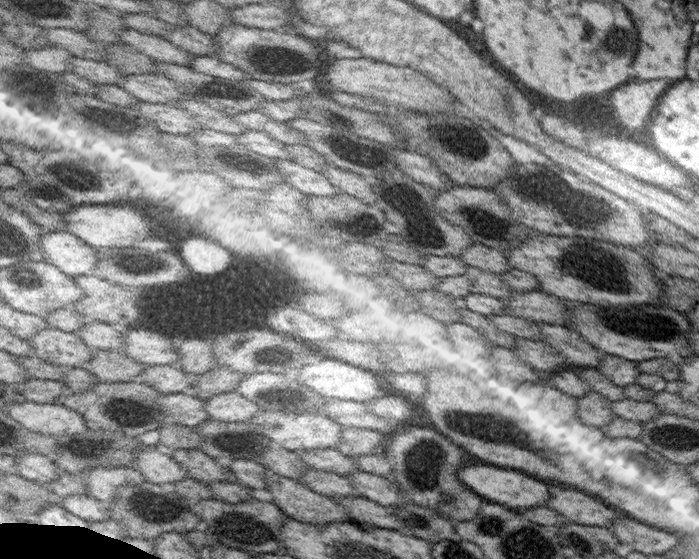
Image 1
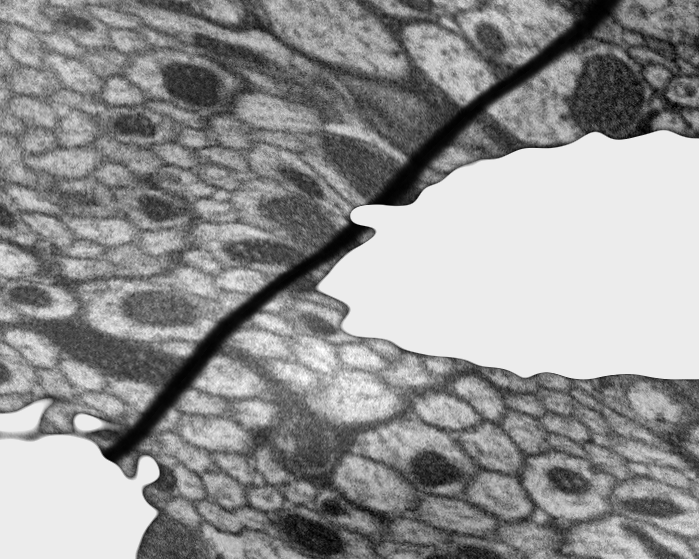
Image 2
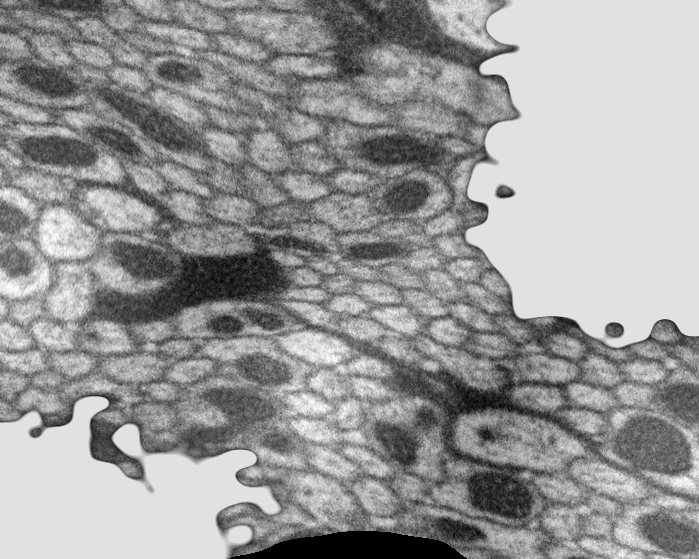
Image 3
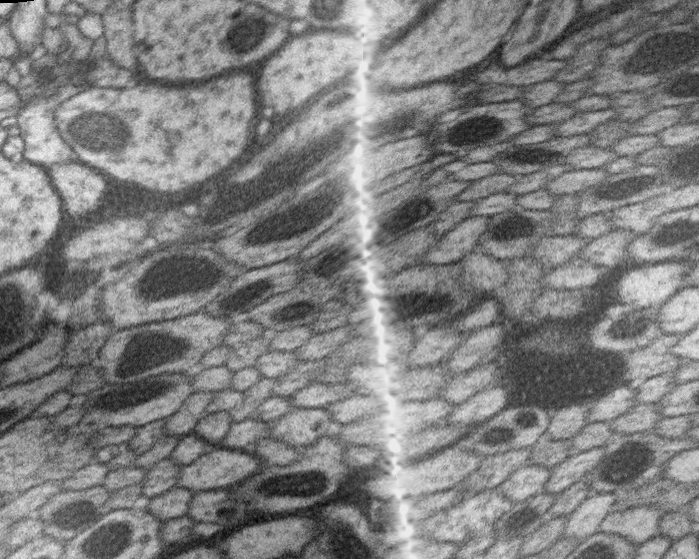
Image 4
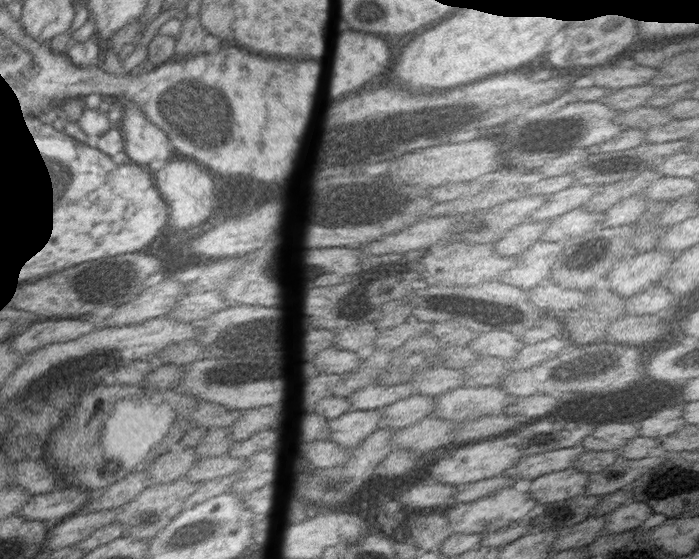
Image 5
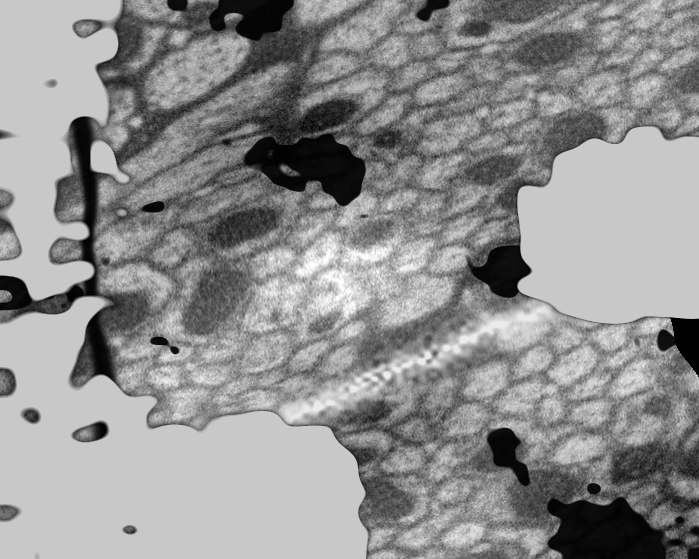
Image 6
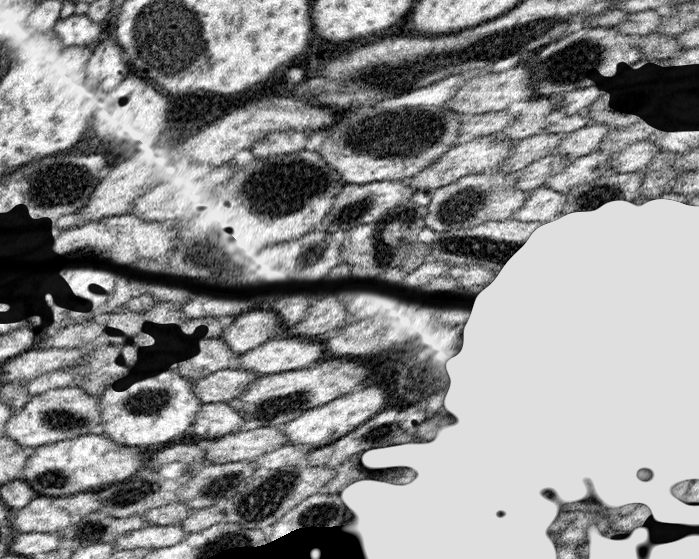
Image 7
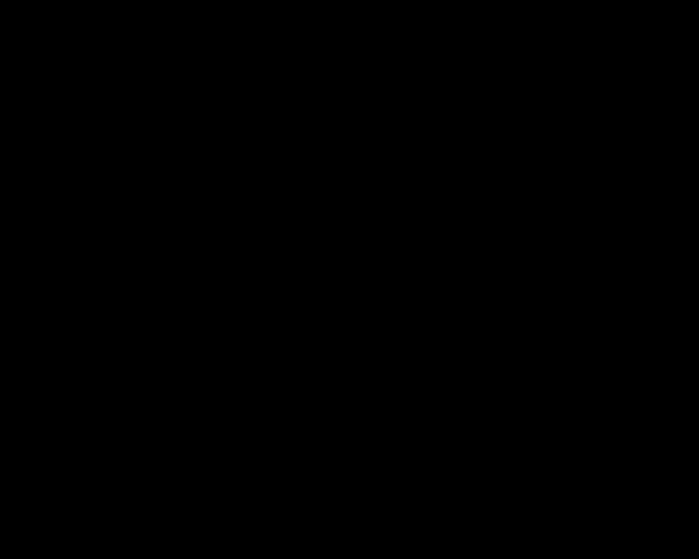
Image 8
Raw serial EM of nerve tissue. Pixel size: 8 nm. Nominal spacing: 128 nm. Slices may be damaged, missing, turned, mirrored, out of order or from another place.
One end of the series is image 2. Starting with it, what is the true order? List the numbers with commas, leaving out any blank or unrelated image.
2, 7, 5, 4, 1, 6, 3

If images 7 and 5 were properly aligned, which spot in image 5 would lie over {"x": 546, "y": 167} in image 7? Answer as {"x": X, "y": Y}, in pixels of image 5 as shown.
{"x": 552, "y": 223}

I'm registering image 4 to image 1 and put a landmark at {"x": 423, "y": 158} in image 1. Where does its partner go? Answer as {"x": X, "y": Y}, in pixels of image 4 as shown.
{"x": 302, "y": 240}

